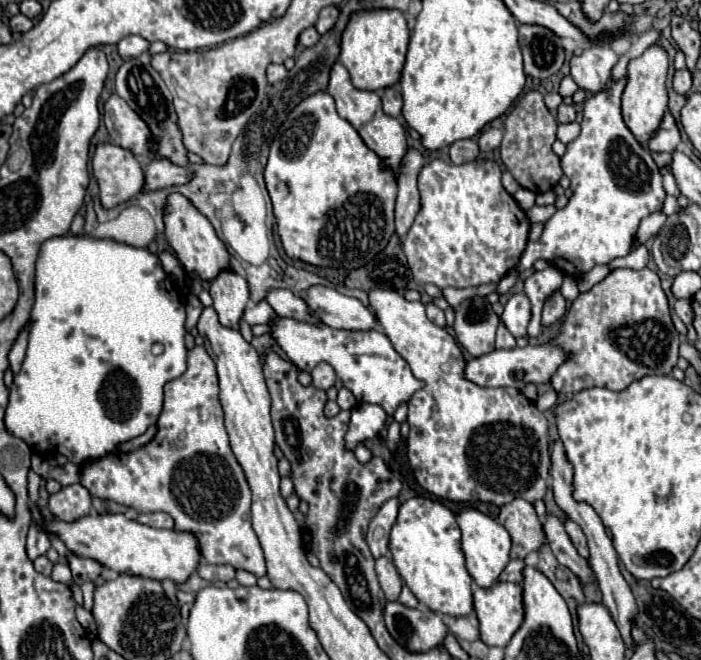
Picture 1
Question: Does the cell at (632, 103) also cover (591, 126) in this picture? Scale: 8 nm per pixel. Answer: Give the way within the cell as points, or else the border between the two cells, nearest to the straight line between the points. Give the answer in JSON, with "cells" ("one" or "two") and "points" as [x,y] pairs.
{"cells":"two","points":[[626,77],[627,85],[622,95],[623,120],[627,128],[632,132],[632,135],[637,139],[637,142],[640,142],[643,148],[648,148]]}

